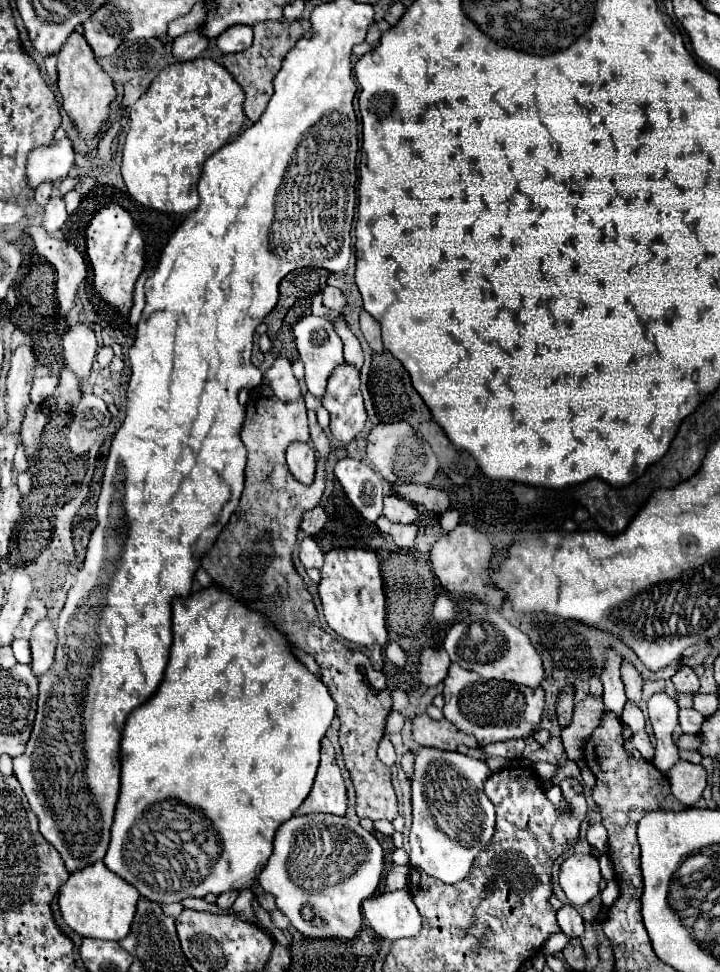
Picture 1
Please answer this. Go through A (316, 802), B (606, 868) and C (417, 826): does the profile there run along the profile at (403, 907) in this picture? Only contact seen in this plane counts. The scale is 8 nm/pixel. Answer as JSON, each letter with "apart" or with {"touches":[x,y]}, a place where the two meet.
{"A":"apart","B":"apart","C":"apart"}

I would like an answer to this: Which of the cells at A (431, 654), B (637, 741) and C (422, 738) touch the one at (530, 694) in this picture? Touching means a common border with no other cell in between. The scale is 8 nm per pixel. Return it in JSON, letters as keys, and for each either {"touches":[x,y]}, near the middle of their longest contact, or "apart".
{"A":{"touches":[446,675]},"B":"apart","C":{"touches":[453,724]}}

